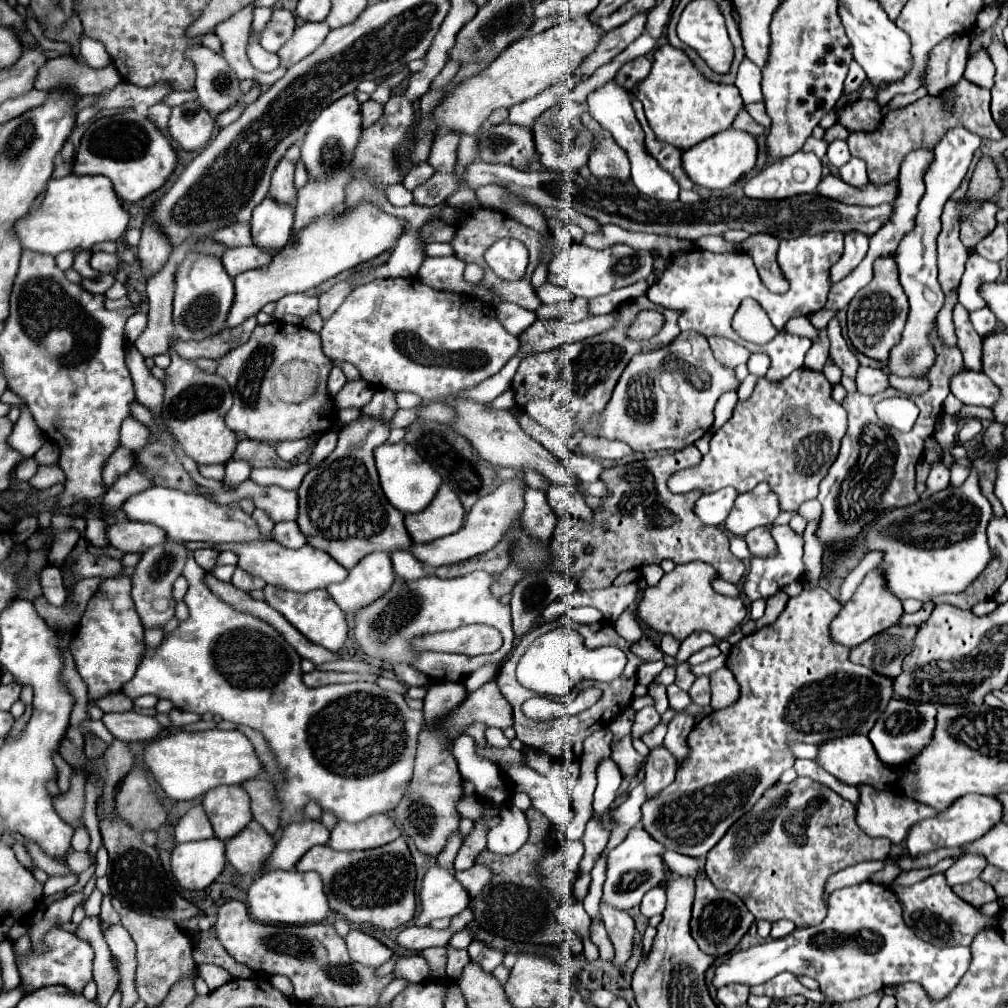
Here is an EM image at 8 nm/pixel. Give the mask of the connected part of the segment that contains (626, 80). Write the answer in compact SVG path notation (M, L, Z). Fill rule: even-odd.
M640 56L636 60L626 62L620 68L620 72L616 74L616 82L622 84L622 86L626 86L628 90L632 90L638 84L638 80L642 80L648 72L650 72L650 58Z

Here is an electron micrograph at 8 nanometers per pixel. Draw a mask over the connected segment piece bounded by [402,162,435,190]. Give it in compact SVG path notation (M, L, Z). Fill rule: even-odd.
M427 162L420 164L420 166L414 166L410 168L410 172L404 176L402 184L408 188L408 190L414 190L418 184L422 184L427 180L427 174L434 174L435 170Z

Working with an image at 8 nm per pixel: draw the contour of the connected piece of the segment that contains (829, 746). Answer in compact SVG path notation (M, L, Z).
M852 734L852 736L844 736L844 738L836 738L836 740L826 740L822 744L818 744L818 754L814 758L814 762L824 768L826 772L830 772L832 776L836 776L838 780L846 782L846 784L870 784L874 788L880 790L888 790L890 784L894 784L900 778L900 770L888 764L882 764L880 760L876 762L876 752L868 740L868 736L862 734Z

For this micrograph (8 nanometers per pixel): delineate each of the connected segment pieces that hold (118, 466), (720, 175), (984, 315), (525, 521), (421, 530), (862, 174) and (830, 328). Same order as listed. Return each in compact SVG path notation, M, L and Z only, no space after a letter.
M118 446L114 450L114 454L106 460L104 468L102 468L102 484L108 490L114 480L122 474L126 474L132 468L132 452L126 446Z
M728 128L726 132L718 132L702 140L700 144L692 146L690 150L686 150L682 154L682 168L696 186L724 190L752 170L752 166L756 164L756 152L758 152L758 144L754 136Z
M980 308L980 310L974 310L970 312L970 320L974 324L974 330L980 334L980 336L986 336L990 330L996 330L996 320L994 320L994 314L988 310L988 308Z
M527 487L524 494L524 503L524 512L522 512L522 528L524 528L524 532L528 536L536 538L536 540L548 542L554 528L556 528L558 516L550 510L545 493Z
M442 484L430 506L418 514L406 514L406 530L412 542L432 542L436 538L454 534L464 522L464 508L458 494Z
M850 158L844 166L838 168L838 174L844 182L852 184L852 186L862 186L866 184L868 176L866 176L866 162L862 158Z
M832 318L826 326L826 334L830 340L830 358L842 368L842 372L850 378L854 378L854 372L858 368L858 360L854 356L854 352L848 348L846 340L842 338L842 330L838 324L837 318Z

